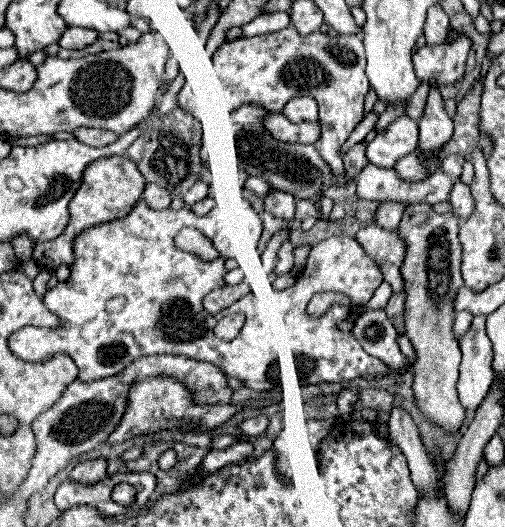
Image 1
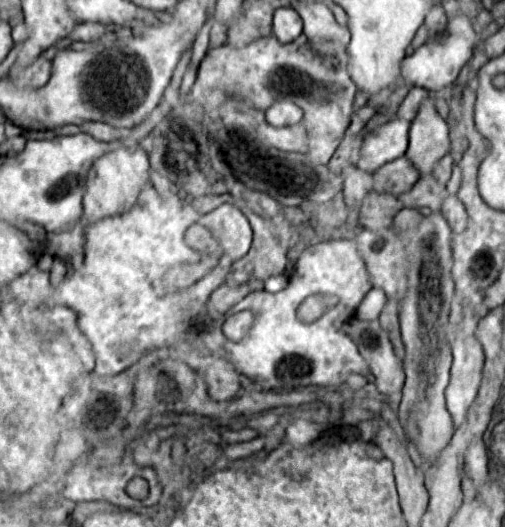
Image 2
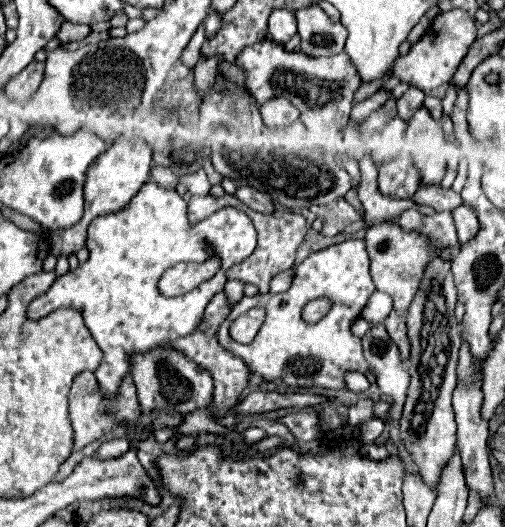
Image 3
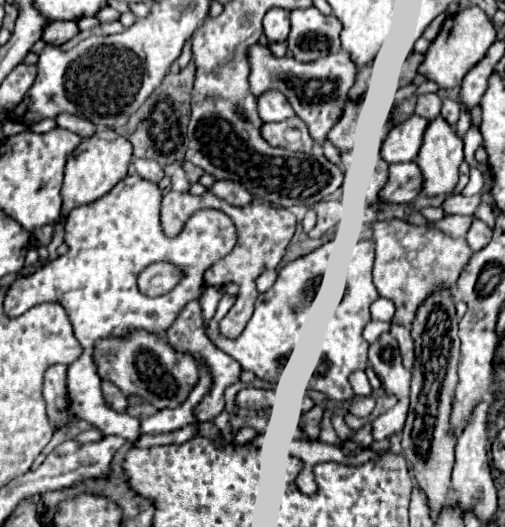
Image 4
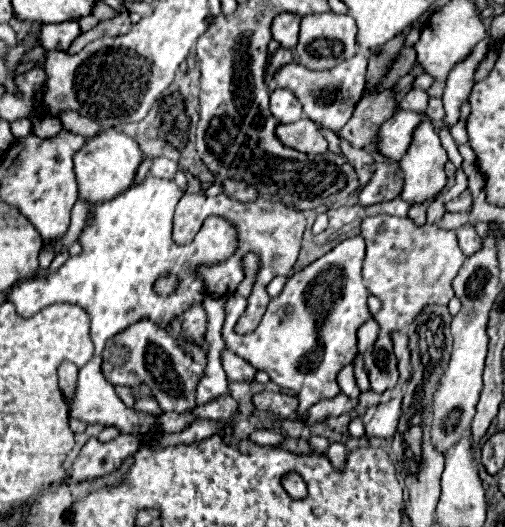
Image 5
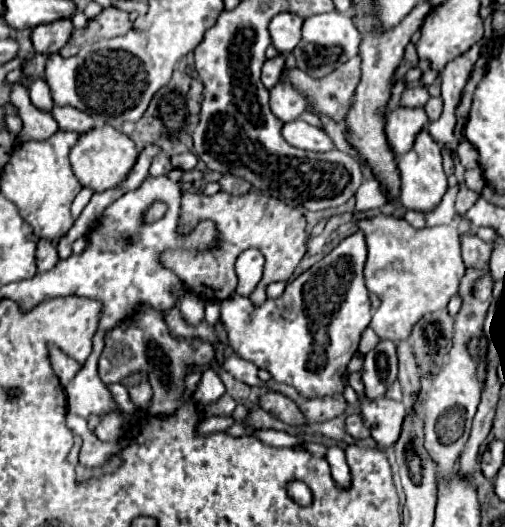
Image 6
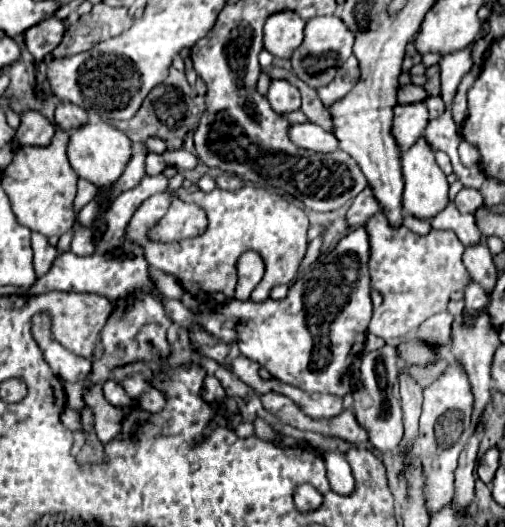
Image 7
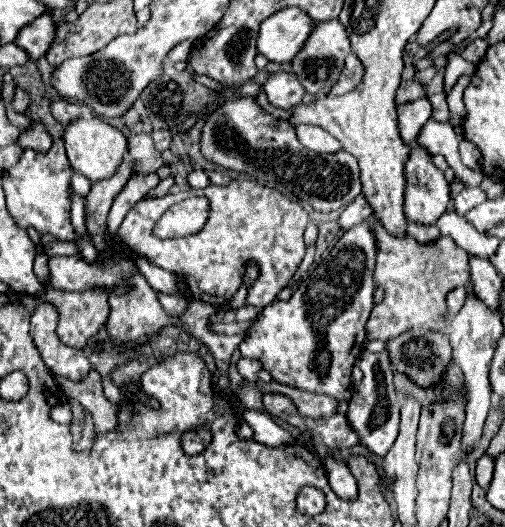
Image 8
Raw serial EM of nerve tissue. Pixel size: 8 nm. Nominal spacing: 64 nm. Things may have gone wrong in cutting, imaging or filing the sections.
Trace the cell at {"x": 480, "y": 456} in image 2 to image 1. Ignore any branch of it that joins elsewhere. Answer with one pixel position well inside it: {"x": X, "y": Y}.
{"x": 494, "y": 450}

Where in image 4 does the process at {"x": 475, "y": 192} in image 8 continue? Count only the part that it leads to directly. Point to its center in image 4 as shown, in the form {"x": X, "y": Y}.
{"x": 457, "y": 205}

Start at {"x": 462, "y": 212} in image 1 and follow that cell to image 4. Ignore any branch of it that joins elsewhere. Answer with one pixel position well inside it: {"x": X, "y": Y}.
{"x": 478, "y": 237}

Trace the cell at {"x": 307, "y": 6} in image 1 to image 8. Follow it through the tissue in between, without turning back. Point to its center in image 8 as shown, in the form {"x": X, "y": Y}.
{"x": 283, "y": 35}

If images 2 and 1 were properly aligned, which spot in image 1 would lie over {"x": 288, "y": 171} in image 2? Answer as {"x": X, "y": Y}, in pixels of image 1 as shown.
{"x": 304, "y": 165}

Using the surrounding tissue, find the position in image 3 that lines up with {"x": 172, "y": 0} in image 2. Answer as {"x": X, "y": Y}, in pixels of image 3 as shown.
{"x": 167, "y": 0}

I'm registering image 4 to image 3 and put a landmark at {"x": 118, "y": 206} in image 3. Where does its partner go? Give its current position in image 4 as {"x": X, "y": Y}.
{"x": 99, "y": 203}

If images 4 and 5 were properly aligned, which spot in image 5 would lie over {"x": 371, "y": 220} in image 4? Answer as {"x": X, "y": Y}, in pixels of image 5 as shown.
{"x": 361, "y": 218}

